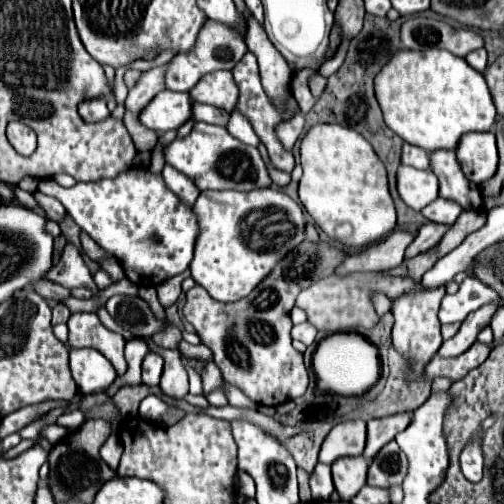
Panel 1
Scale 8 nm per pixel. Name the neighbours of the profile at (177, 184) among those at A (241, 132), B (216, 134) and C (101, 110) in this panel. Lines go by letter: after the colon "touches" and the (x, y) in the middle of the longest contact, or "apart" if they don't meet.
A: apart
B: touches (185, 174)
C: apart

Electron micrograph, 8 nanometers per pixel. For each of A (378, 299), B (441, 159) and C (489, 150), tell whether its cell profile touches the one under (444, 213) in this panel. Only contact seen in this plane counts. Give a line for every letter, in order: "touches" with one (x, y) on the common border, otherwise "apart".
A: apart
B: touches (453, 201)
C: apart

